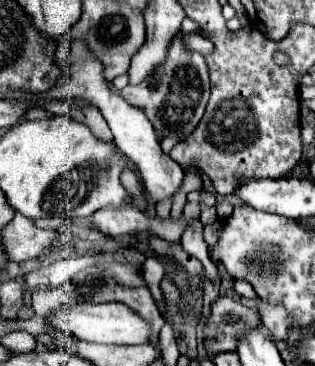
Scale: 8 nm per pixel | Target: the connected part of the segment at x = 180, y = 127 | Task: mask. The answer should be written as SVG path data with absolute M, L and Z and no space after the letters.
M178 32L174 36L168 60L164 62L164 66L160 66L160 70L156 70L156 74L152 74L152 78L148 78L148 82L142 82L140 86L126 86L120 90L122 98L128 104L144 108L152 126L162 132L164 152L170 152L172 146L182 140L182 136L190 134L196 128L210 98L210 78L206 60L202 54L186 48L184 36L184 32Z

